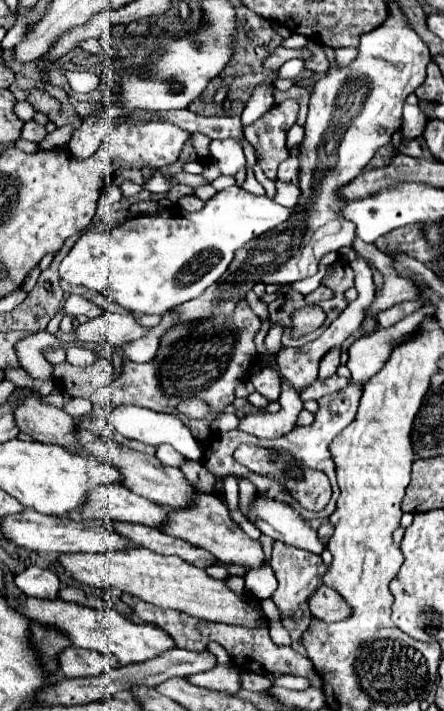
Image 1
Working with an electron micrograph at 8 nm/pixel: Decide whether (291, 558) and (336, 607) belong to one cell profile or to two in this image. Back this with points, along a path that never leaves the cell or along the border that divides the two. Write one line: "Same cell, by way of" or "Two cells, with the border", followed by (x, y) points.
Two cells, with the border (307, 602), (309, 600), (309, 597), (311, 597), (311, 595), (317, 590), (317, 587), (320, 587), (322, 584)

